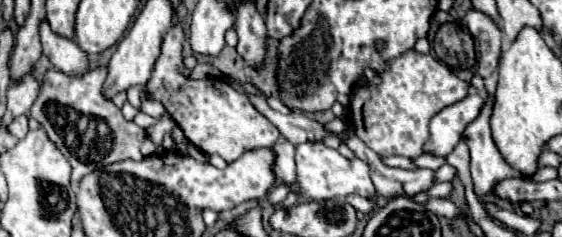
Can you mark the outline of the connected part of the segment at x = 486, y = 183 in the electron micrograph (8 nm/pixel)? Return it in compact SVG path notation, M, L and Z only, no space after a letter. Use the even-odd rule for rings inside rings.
M488 94L480 116L468 124L468 128L464 130L464 140L470 148L470 156L472 156L472 180L474 180L474 188L476 194L482 198L486 194L492 192L494 184L504 180L504 178L516 178L520 176L520 172L516 172L514 168L510 168L502 154L498 152L492 136L490 136L490 114L492 114L492 102L494 96Z

